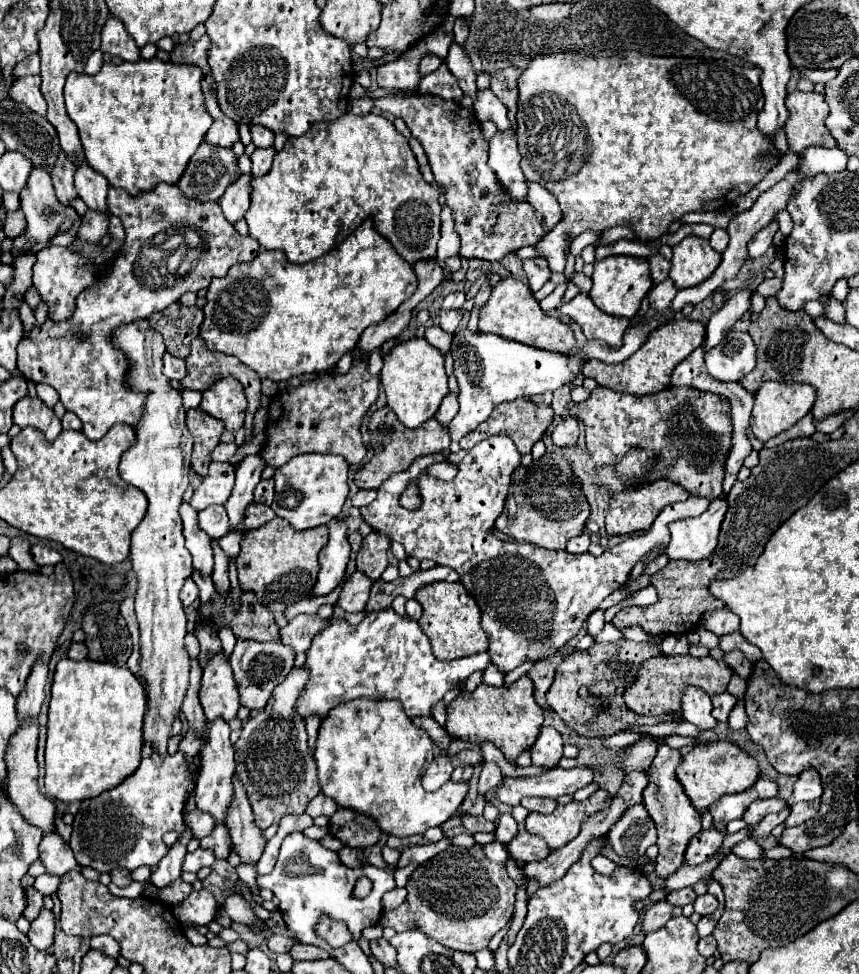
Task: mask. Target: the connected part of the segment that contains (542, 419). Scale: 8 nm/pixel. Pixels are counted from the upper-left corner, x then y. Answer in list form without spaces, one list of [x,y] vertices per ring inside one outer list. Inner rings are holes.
[[[518,398],[514,402],[498,404],[498,408],[494,408],[494,412],[482,422],[482,430],[486,436],[506,434],[514,440],[518,452],[526,456],[530,454],[534,442],[542,438],[552,418],[554,412],[550,406]]]

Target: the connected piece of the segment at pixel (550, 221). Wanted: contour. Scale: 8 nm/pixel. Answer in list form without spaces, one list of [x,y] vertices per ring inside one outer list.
[[[528,182],[528,196],[526,202],[542,214],[544,226],[550,230],[558,224],[558,216],[560,216],[560,206],[558,200],[554,200],[552,192],[546,192],[546,188],[542,188],[538,182]]]

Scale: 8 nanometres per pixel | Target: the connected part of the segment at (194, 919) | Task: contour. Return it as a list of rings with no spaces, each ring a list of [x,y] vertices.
[[[200,890],[200,892],[192,892],[182,902],[176,916],[180,922],[192,922],[192,924],[208,926],[214,920],[216,912],[218,912],[218,904],[216,904],[214,896],[208,890]]]

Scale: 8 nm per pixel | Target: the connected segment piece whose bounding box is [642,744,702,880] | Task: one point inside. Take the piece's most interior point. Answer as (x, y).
(676, 819)

